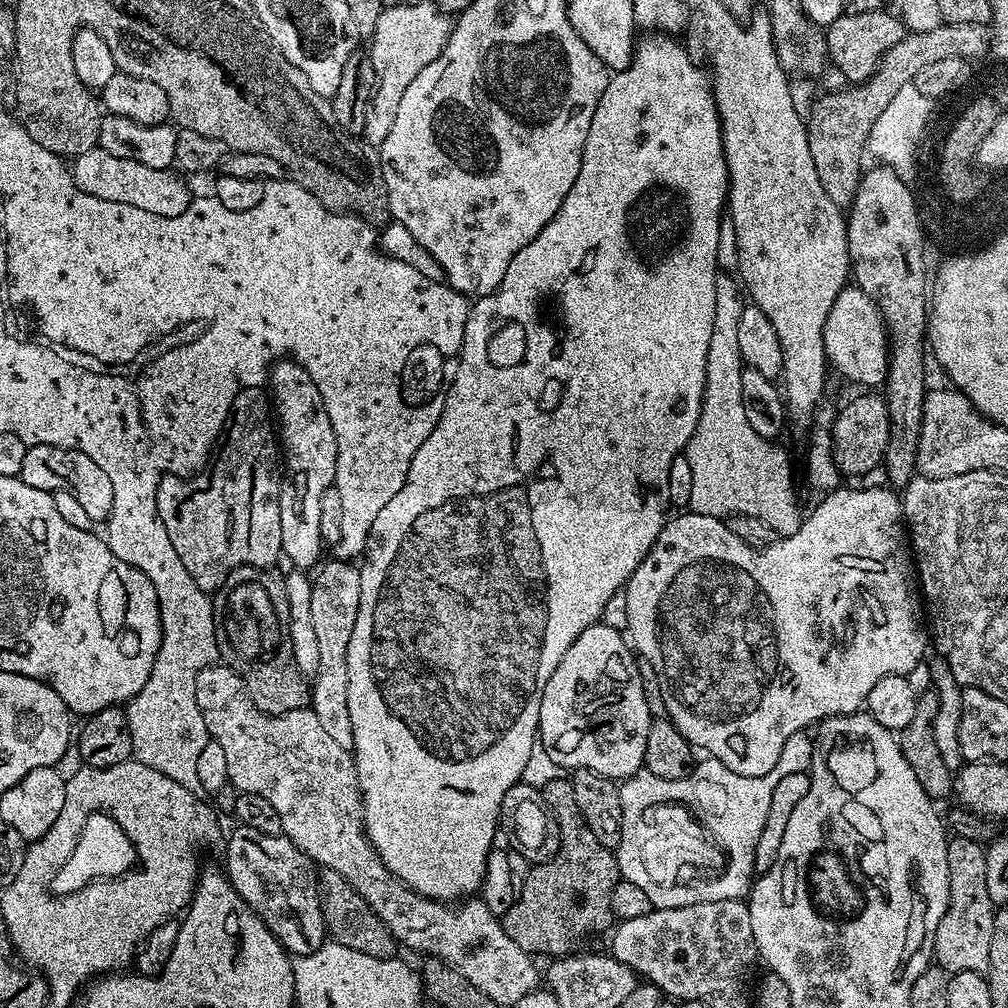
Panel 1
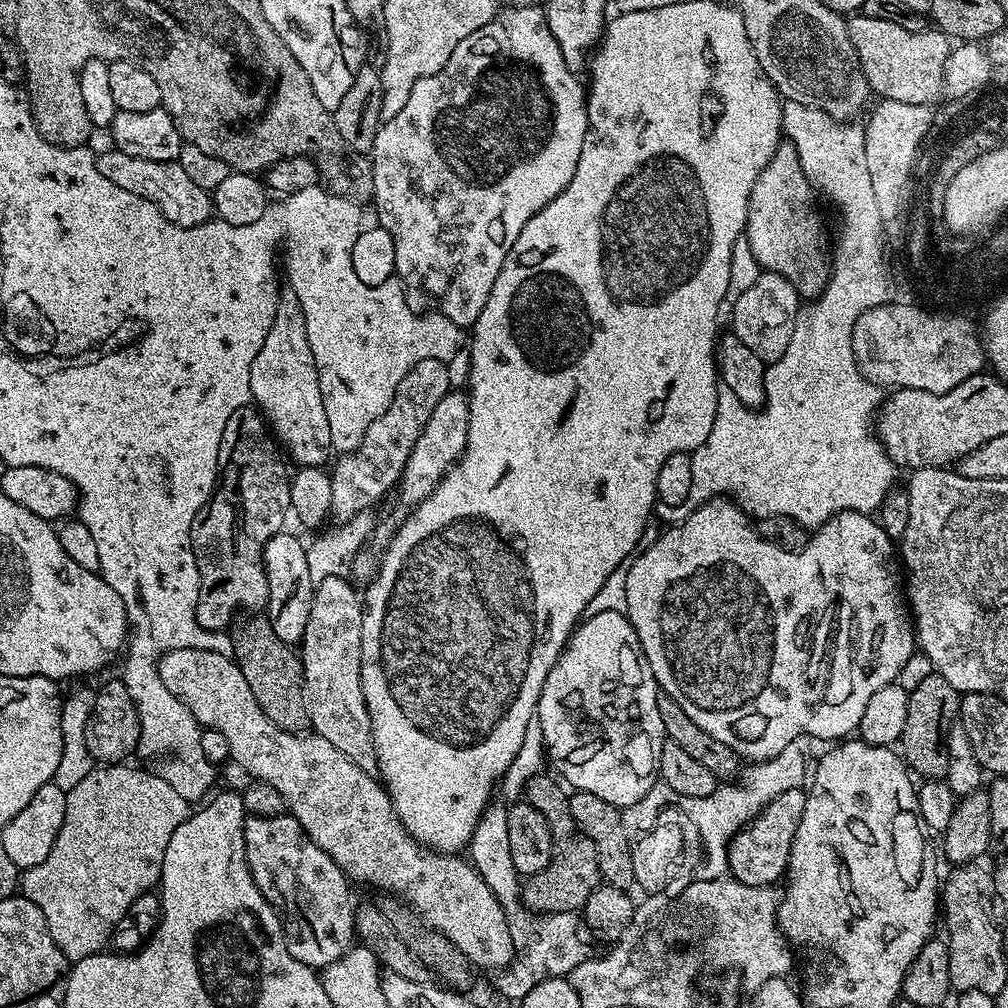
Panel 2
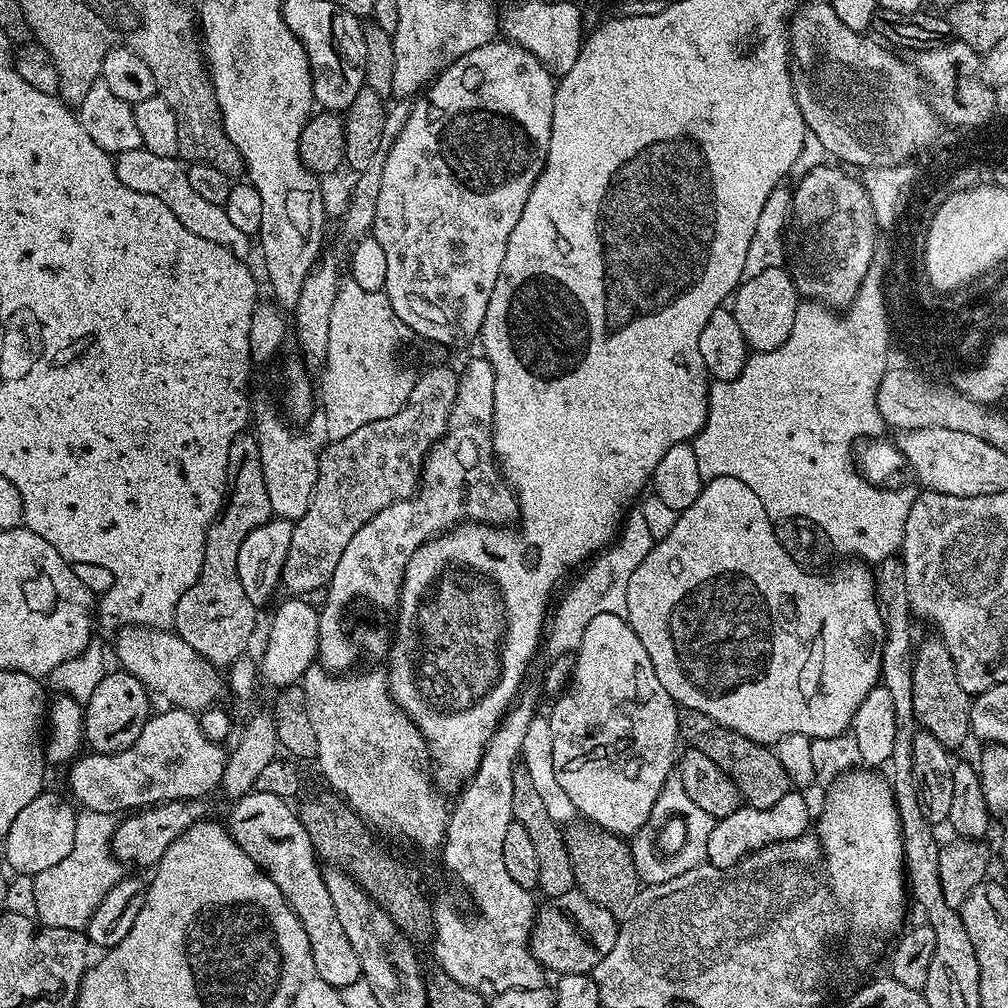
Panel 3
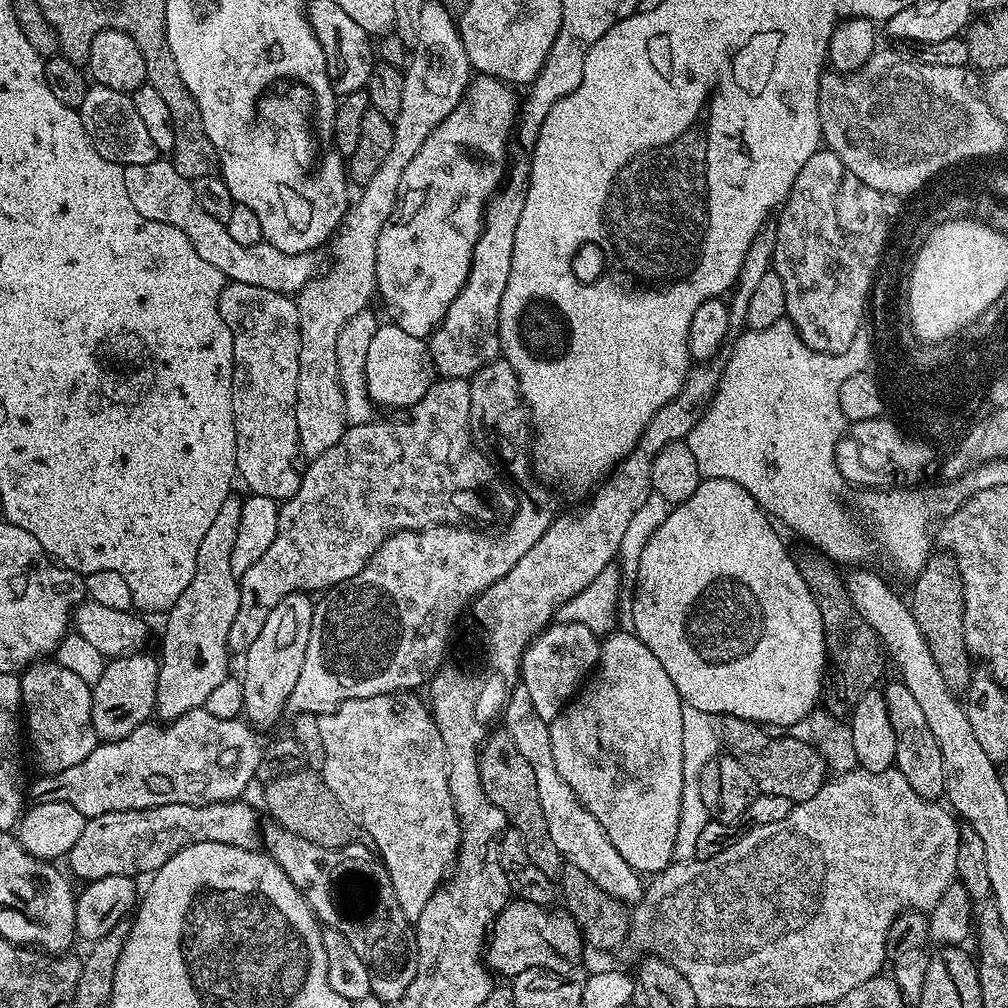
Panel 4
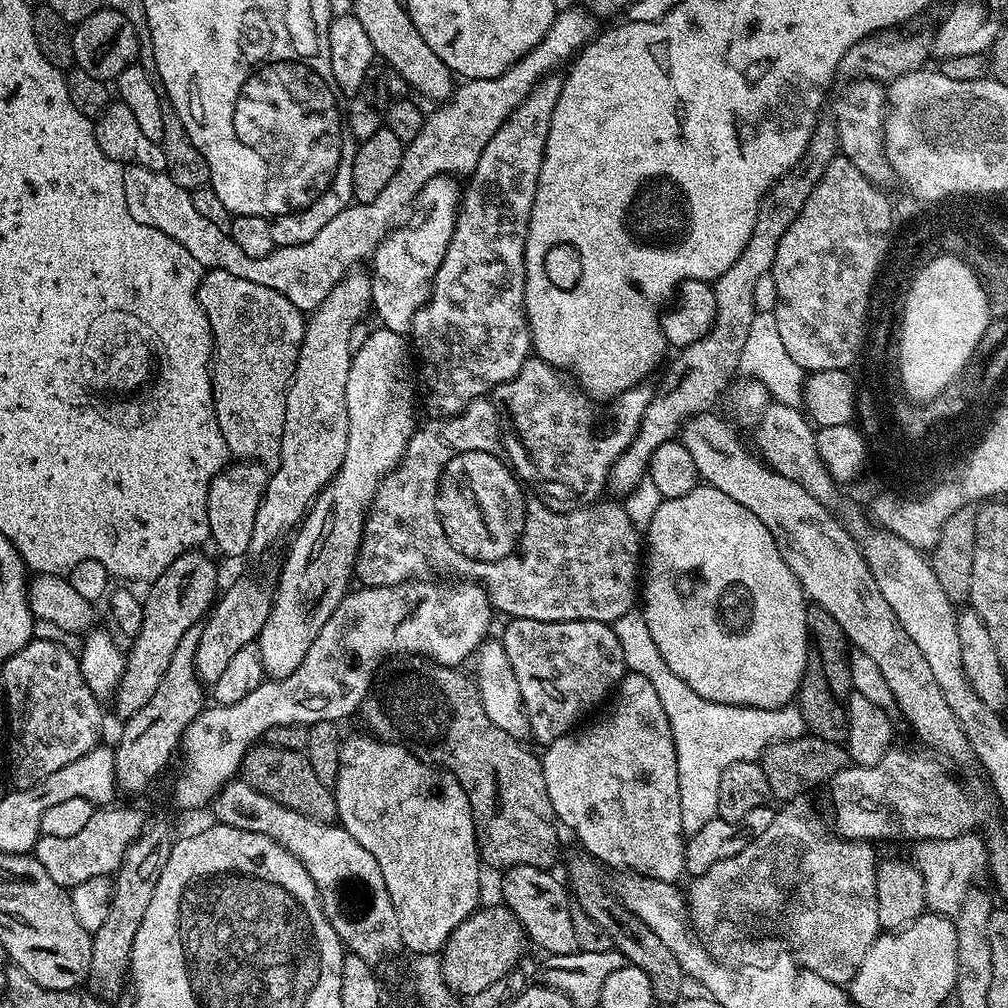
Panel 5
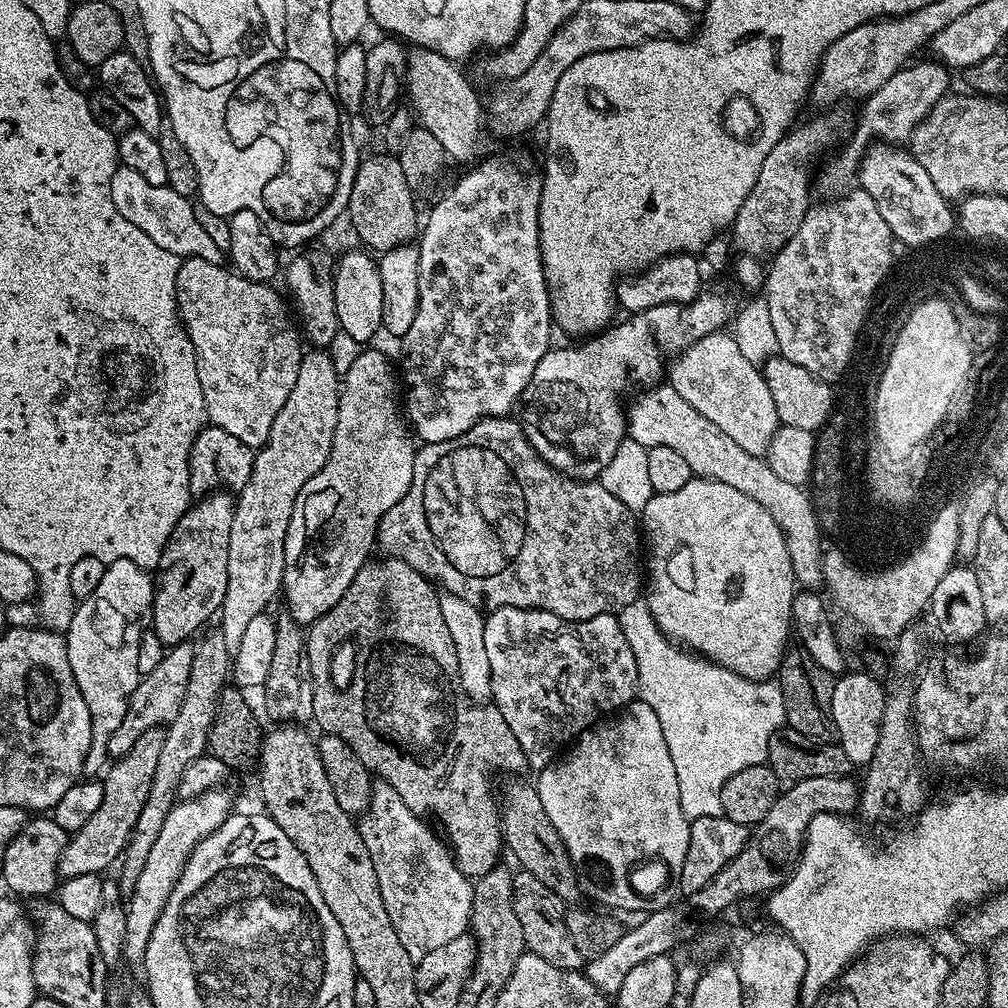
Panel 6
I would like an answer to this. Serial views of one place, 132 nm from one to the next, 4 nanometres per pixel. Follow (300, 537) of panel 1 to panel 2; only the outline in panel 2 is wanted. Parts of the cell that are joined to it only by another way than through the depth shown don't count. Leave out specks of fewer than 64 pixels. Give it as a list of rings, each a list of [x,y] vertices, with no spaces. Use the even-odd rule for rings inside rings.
[[[295,287],[279,289],[270,334],[266,334],[266,342],[262,342],[262,350],[258,350],[258,358],[254,358],[254,366],[250,366],[250,390],[255,407],[262,413],[273,437],[282,445],[283,451],[287,453],[290,460],[292,455],[293,465],[296,463],[300,468],[318,468],[329,463],[328,452],[333,451],[330,442],[330,422],[326,418],[326,406],[322,402],[316,359],[308,341],[308,319],[298,302]]]

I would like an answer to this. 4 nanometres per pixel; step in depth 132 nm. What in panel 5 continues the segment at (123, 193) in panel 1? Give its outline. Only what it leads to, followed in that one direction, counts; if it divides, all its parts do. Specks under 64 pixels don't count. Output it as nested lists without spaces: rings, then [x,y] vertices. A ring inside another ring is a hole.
[[[582,9],[557,11],[546,38],[542,38],[542,42],[538,42],[538,46],[534,46],[534,50],[526,53],[517,64],[498,74],[498,78],[464,80],[461,88],[459,85],[449,99],[433,107],[436,109],[432,113],[427,113],[418,138],[404,145],[398,174],[390,178],[386,190],[382,190],[374,202],[349,204],[304,244],[277,246],[262,258],[250,258],[250,254],[244,253],[229,233],[218,230],[218,226],[210,226],[210,222],[206,222],[206,218],[194,210],[191,191],[178,186],[178,182],[168,177],[167,171],[155,172],[138,165],[125,167],[126,206],[134,222],[150,226],[163,236],[169,236],[174,242],[186,246],[186,250],[198,258],[201,269],[226,270],[226,274],[246,278],[246,282],[270,286],[270,290],[278,290],[278,294],[290,298],[300,312],[310,314],[344,276],[363,265],[360,263],[364,259],[365,263],[375,256],[376,247],[392,229],[413,215],[416,196],[422,186],[430,182],[430,178],[464,178],[471,174],[478,166],[478,158],[482,158],[482,150],[486,150],[486,142],[498,134],[498,126],[510,118],[514,109],[528,97],[533,86],[539,84],[543,77],[560,70],[556,68],[563,69],[597,35],[595,18],[587,16]]]

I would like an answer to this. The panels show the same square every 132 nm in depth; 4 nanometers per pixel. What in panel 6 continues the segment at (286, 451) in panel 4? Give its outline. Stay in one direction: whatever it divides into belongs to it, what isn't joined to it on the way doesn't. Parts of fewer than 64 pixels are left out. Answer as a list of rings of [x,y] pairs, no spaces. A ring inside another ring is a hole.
[[[197,256],[181,259],[176,279],[176,310],[180,314],[180,323],[188,334],[188,341],[196,351],[196,369],[198,370],[198,382],[202,382],[202,398],[204,399],[207,423],[213,428],[226,430],[226,434],[234,434],[234,438],[238,438],[238,442],[246,442],[246,446],[250,446],[253,450],[259,450],[266,442],[266,438],[270,438],[270,426],[274,426],[274,418],[278,418],[278,410],[282,410],[282,406],[286,406],[286,398],[290,398],[290,390],[294,390],[294,381],[298,378],[298,366],[302,355],[301,333],[295,323],[292,325],[283,298],[272,287],[271,283],[248,280],[245,276],[233,271],[231,267],[206,262],[206,258],[198,258]]]

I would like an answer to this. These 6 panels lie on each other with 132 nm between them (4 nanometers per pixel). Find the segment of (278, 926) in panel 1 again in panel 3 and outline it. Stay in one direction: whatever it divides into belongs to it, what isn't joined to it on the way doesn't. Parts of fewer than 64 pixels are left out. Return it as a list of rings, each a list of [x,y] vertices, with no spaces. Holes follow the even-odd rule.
[[[255,790],[247,792],[245,796],[235,797],[231,804],[232,809],[226,819],[228,831],[232,833],[234,842],[238,842],[238,846],[250,854],[256,867],[272,879],[278,890],[282,890],[286,902],[310,938],[310,950],[314,954],[314,966],[318,966],[318,974],[322,974],[330,986],[339,989],[361,979],[360,959],[358,954],[354,954],[354,946],[350,946],[350,938],[346,938],[346,930],[342,930],[336,903],[326,888],[321,861],[310,834],[306,834],[306,826],[302,826],[297,809],[278,794]]]

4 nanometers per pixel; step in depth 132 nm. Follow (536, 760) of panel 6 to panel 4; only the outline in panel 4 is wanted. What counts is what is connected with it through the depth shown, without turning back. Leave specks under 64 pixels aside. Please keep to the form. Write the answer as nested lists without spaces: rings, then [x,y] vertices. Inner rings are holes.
[[[553,622],[539,632],[524,651],[520,660],[522,687],[530,694],[538,718],[552,721],[581,691],[582,685],[591,677],[600,662],[601,637],[591,628],[579,622]]]

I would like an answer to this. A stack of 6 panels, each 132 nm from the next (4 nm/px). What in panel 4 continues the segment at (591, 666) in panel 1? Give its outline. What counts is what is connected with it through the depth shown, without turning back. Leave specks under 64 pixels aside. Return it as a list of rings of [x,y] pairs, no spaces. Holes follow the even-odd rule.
[[[616,630],[603,637],[600,646],[600,662],[596,665],[595,672],[590,679],[583,685],[582,694],[564,705],[564,709],[555,716],[548,725],[550,730],[550,746],[554,746],[554,766],[558,766],[558,774],[566,778],[566,786],[574,790],[576,799],[582,802],[598,822],[602,822],[602,830],[614,842],[618,854],[630,862],[630,866],[635,872],[641,874],[655,874],[664,872],[668,865],[674,860],[674,838],[678,832],[678,814],[682,810],[682,701],[674,682],[670,682],[670,674],[662,670],[662,662],[650,654],[650,650],[640,639],[628,630]]]

